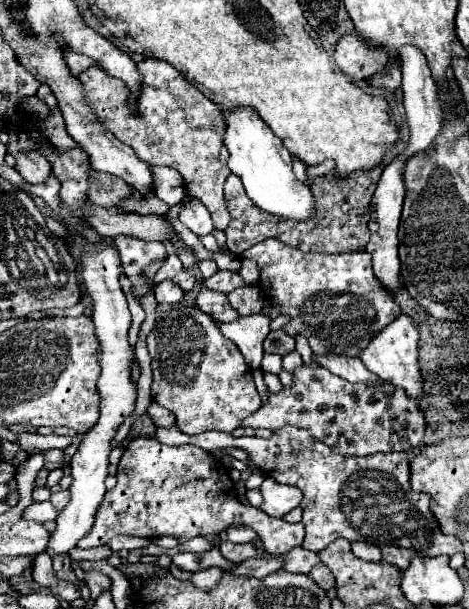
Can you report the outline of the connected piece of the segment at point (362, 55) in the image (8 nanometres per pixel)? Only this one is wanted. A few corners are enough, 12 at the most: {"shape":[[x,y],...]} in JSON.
{"shape":[[353,31],[337,43],[345,75],[365,81],[383,71],[387,53]]}

